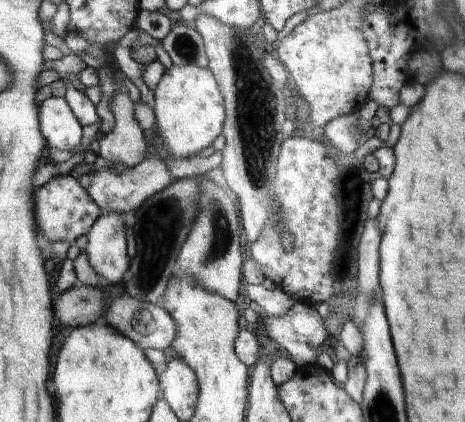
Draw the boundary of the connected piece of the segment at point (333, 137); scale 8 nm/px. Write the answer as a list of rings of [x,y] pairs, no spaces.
[[[358,112],[340,115],[329,120],[324,129],[325,136],[343,153],[354,153],[361,145],[357,140],[358,130],[360,129]]]

